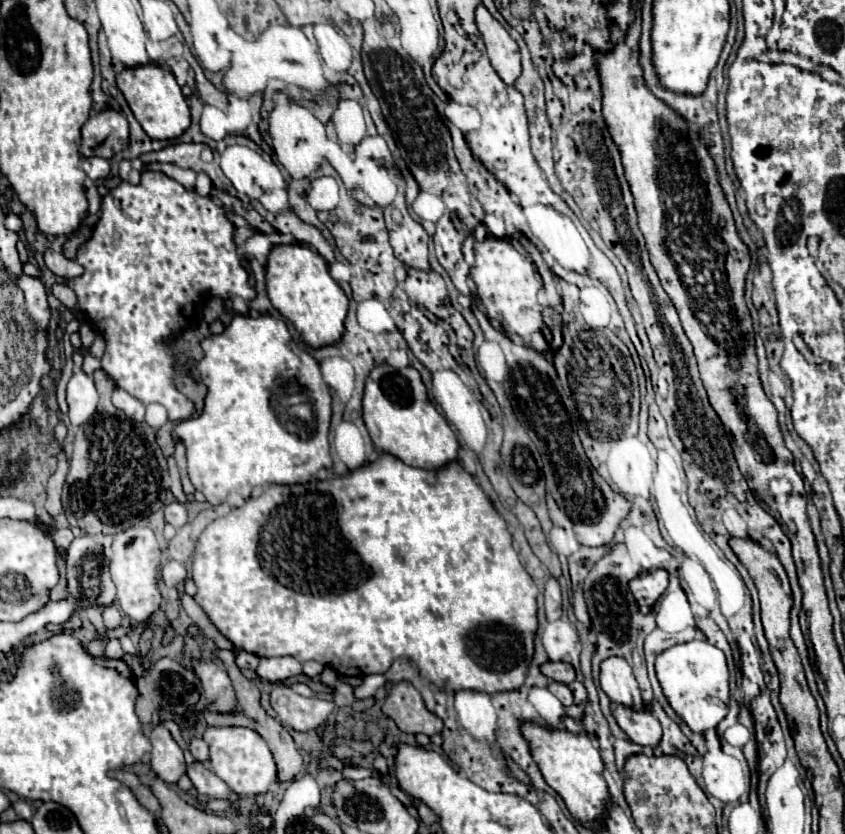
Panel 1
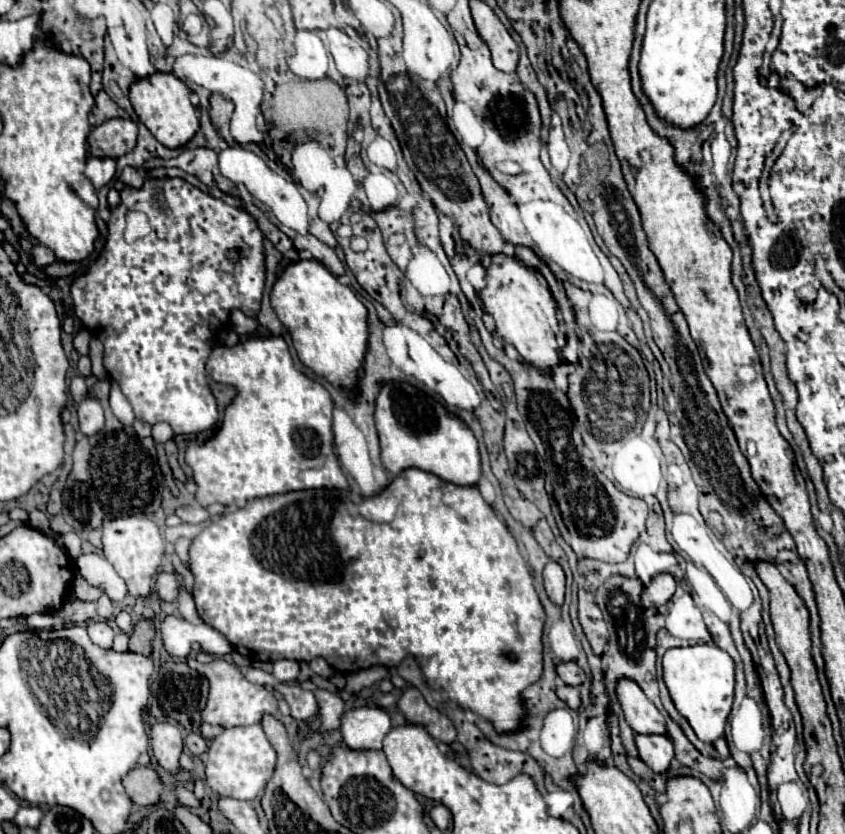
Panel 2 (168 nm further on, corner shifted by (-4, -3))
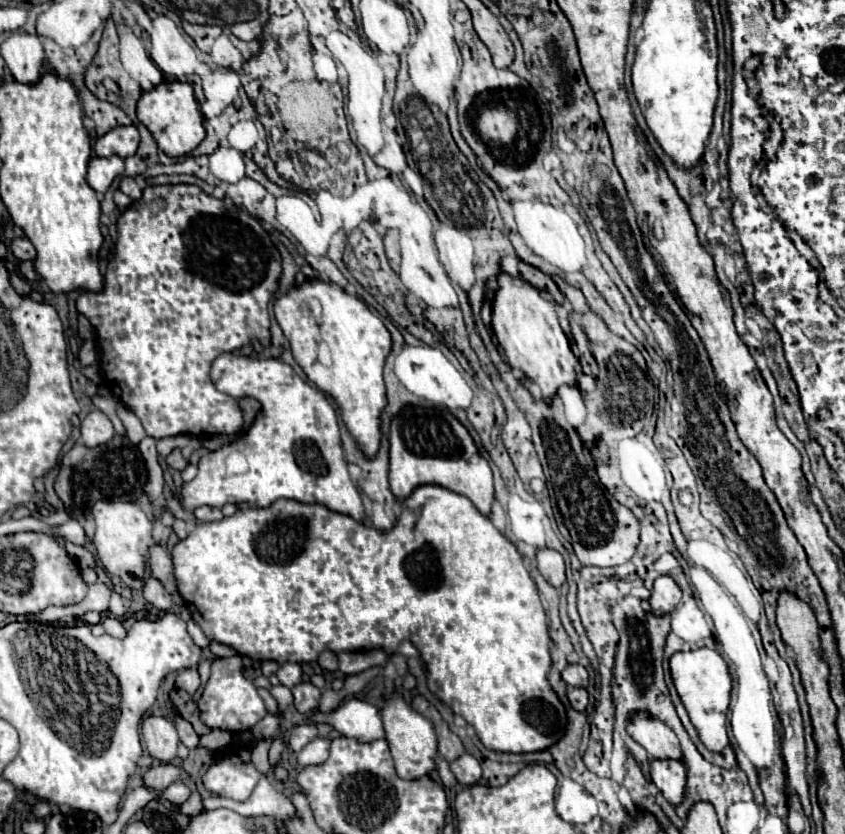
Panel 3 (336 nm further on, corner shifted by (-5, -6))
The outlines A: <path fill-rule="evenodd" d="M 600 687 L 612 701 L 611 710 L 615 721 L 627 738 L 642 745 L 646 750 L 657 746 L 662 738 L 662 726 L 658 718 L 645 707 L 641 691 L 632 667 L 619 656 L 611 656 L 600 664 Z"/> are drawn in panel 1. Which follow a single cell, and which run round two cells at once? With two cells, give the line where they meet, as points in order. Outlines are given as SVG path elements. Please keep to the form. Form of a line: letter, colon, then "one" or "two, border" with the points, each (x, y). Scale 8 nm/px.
A: two, border (612, 702), (622, 703), (638, 710), (644, 706)

